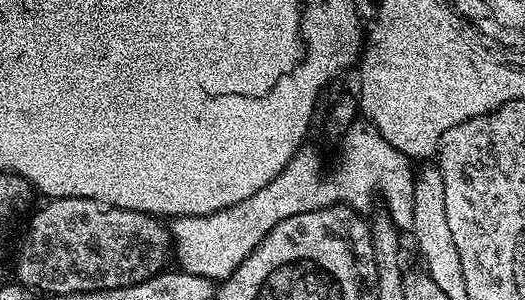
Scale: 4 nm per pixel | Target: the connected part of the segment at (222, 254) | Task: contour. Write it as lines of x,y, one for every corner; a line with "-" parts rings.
351,126
347,134
342,137
343,148
339,151
339,164
336,165
335,171
329,172
328,175
323,175
323,163
319,160
318,153
307,145
287,162
285,169
281,169
281,173
277,173
277,177
273,177
269,185
265,185
265,189
257,189
253,197
245,197
245,201
231,205
229,209
221,209
217,213
174,216
170,220
169,230
173,244
173,259
174,262
179,262
176,263
178,270
212,281
222,281
235,272
237,265
241,265
241,261
245,261
245,257
249,257
249,253
253,253
257,245
261,245
263,238
281,221
285,221
285,217
297,217
297,213
309,213
313,209
340,205
346,205
356,212
363,213
363,210
370,205
375,193
380,193
383,197
387,205
386,212
394,221
395,226
401,231
412,230
416,178
414,164
407,155
393,149
387,141
380,137
375,127
362,126

